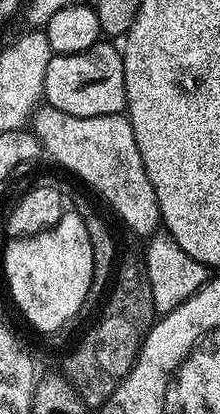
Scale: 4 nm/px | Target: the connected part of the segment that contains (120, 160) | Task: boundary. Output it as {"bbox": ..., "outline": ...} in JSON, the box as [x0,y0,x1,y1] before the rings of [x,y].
{"bbox":[32,106,162,238],"outline":[[[42,106],[33,113],[32,131],[46,141],[63,164],[69,164],[105,192],[135,228],[145,232],[148,238],[159,231],[162,215],[156,202],[156,190],[152,190],[152,182],[148,182],[144,162],[140,162],[140,150],[136,150],[136,134],[132,134],[125,115],[80,118],[64,114],[64,110]]]}

